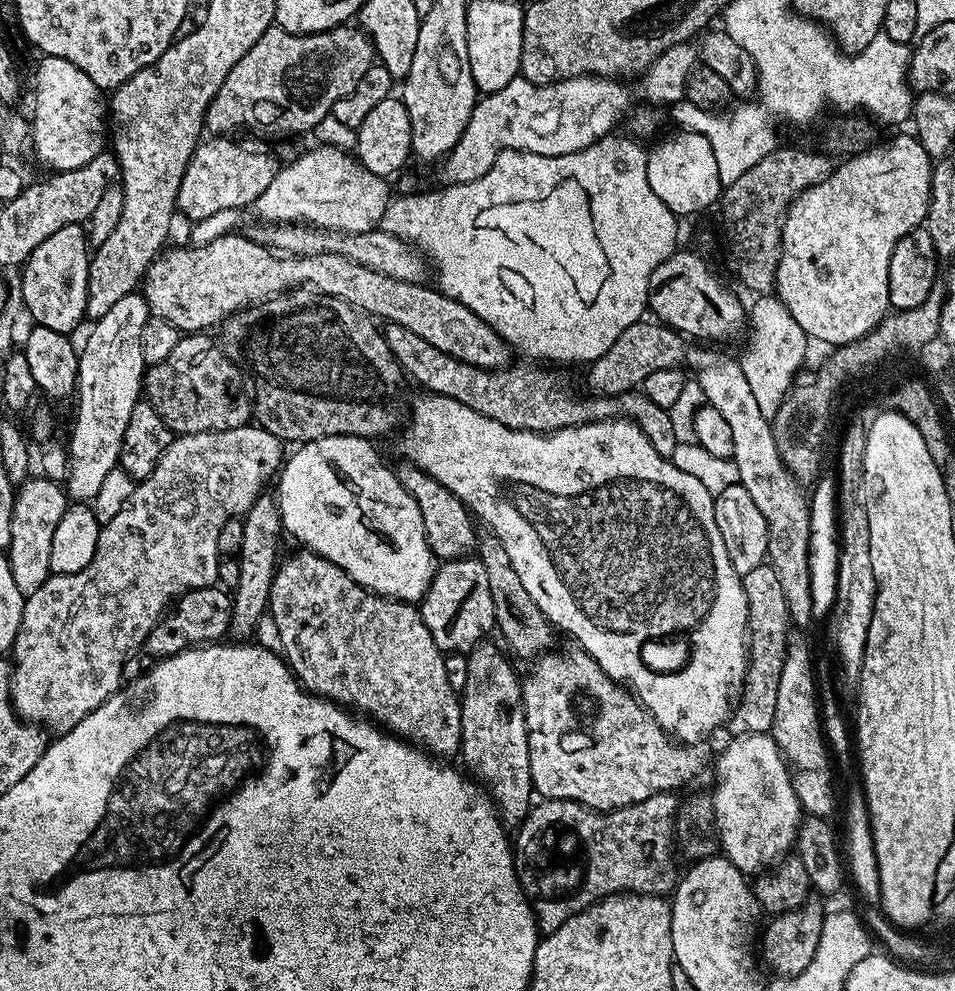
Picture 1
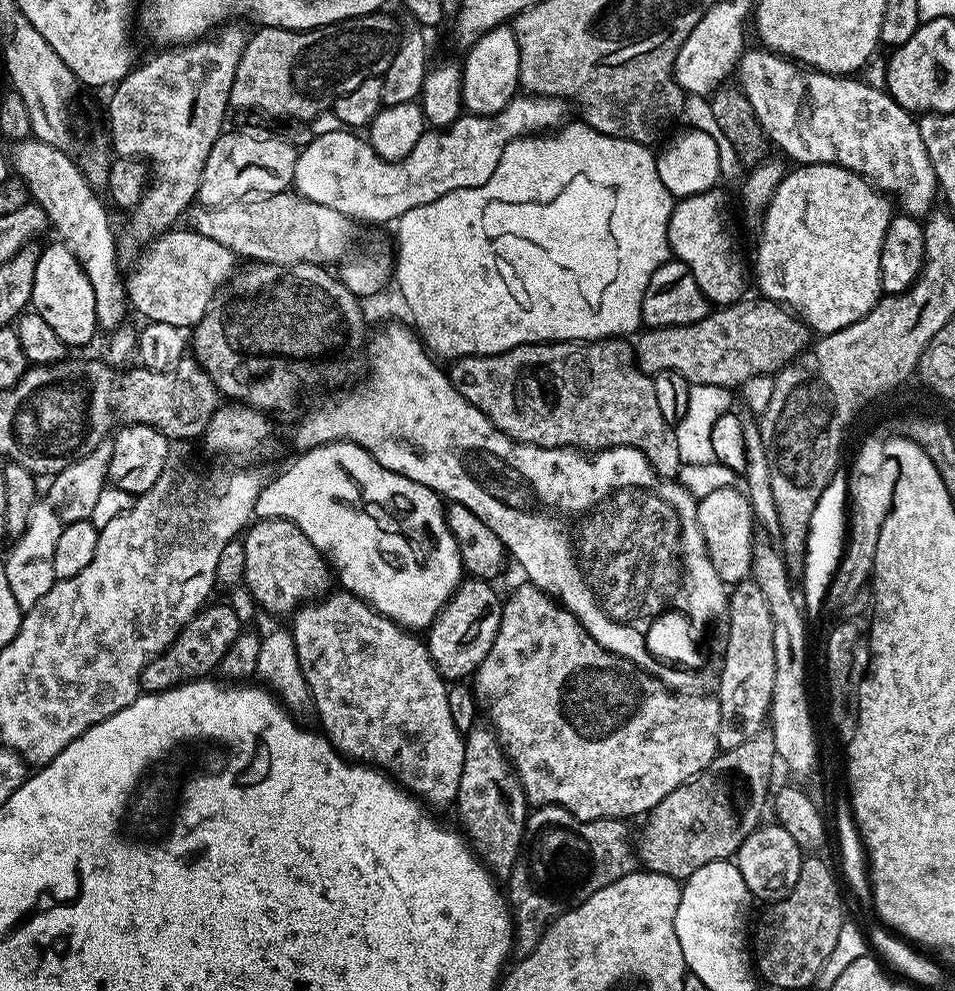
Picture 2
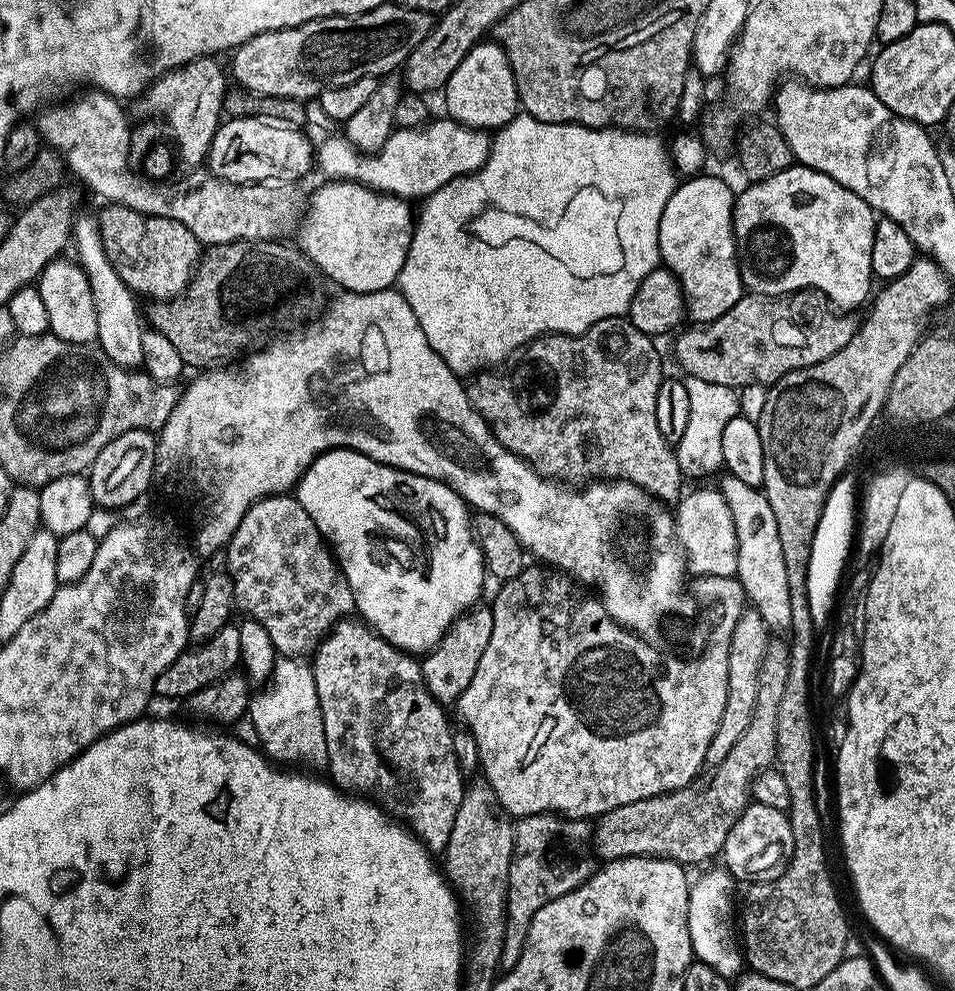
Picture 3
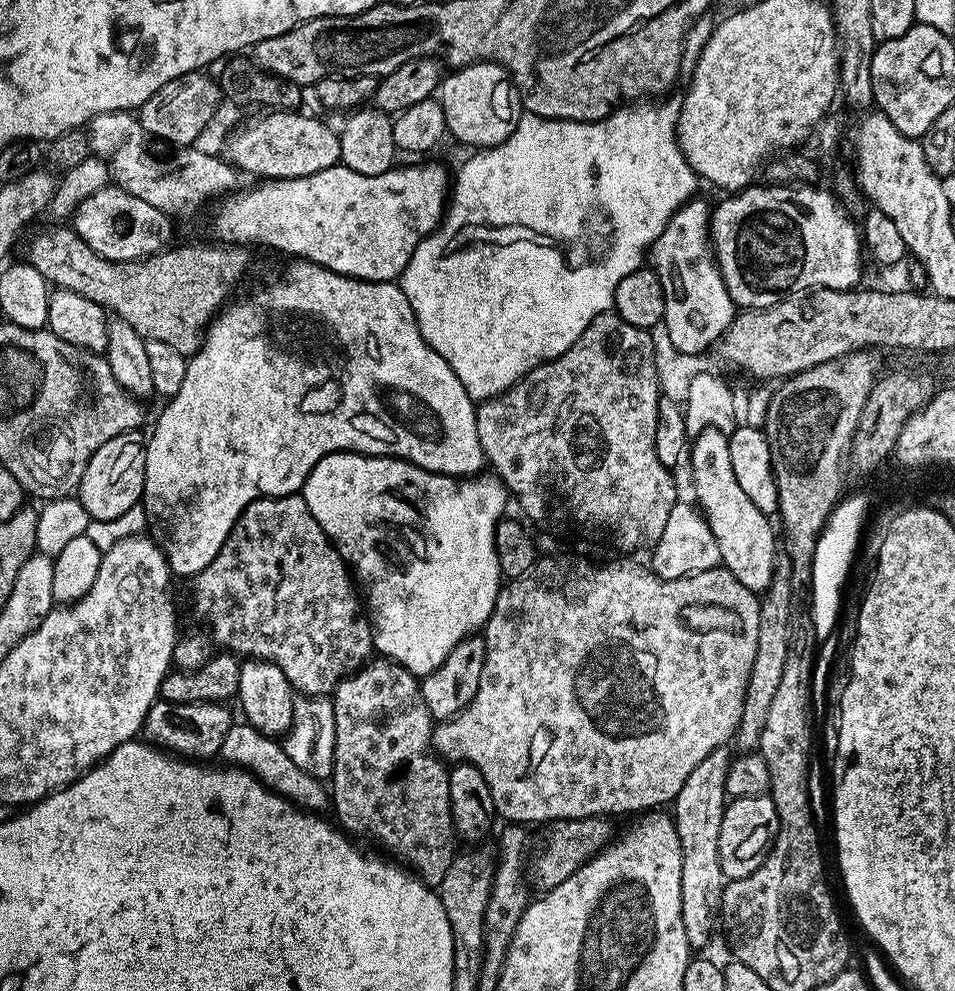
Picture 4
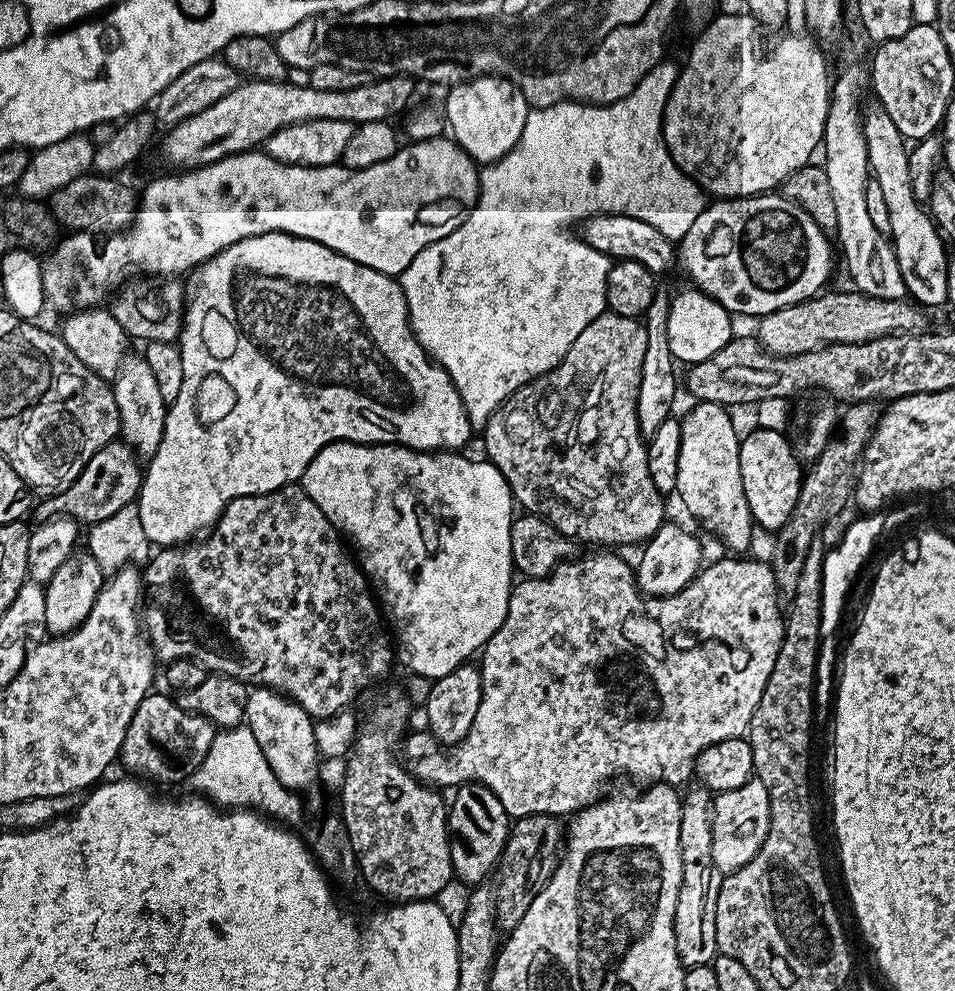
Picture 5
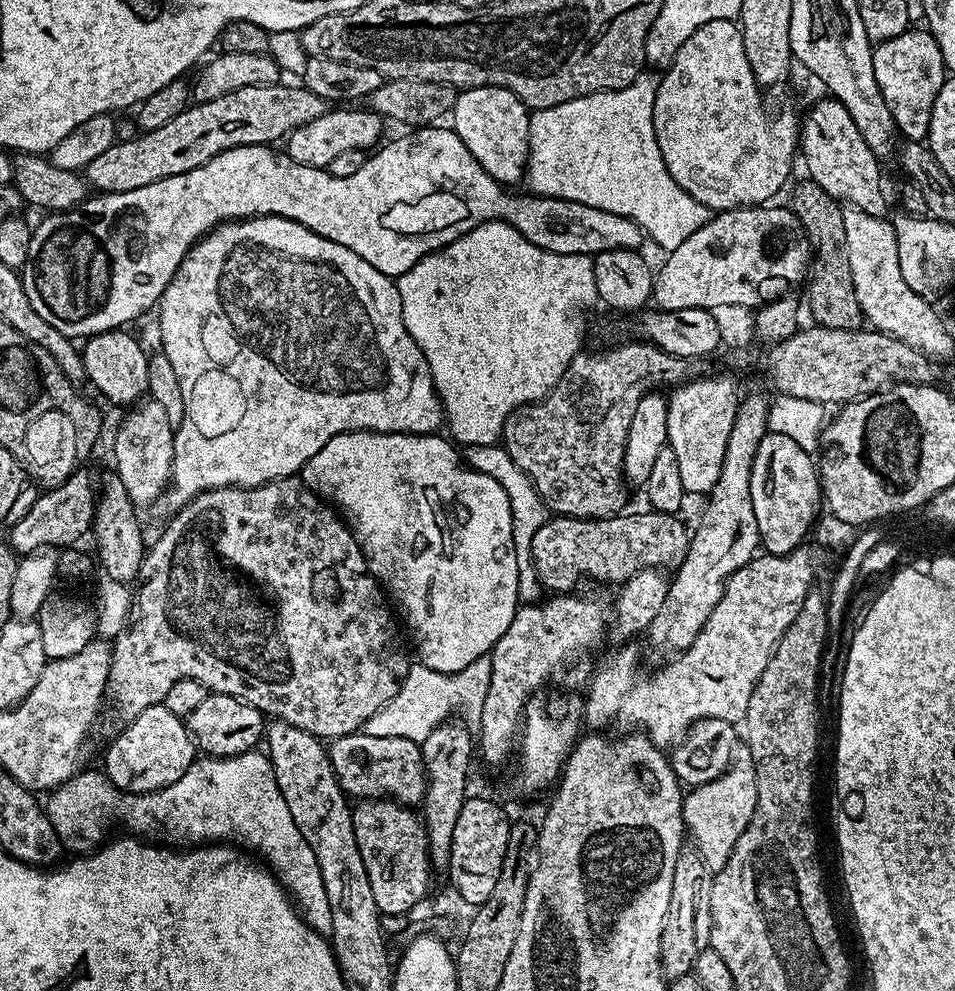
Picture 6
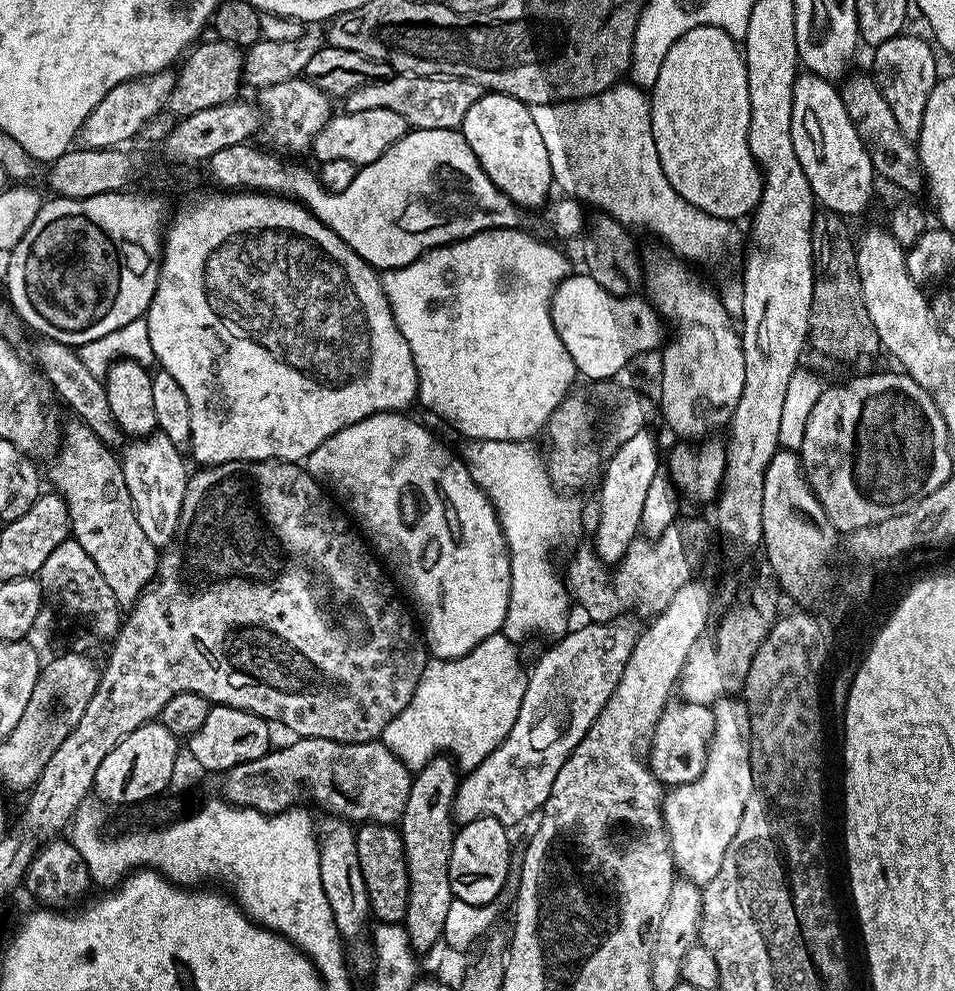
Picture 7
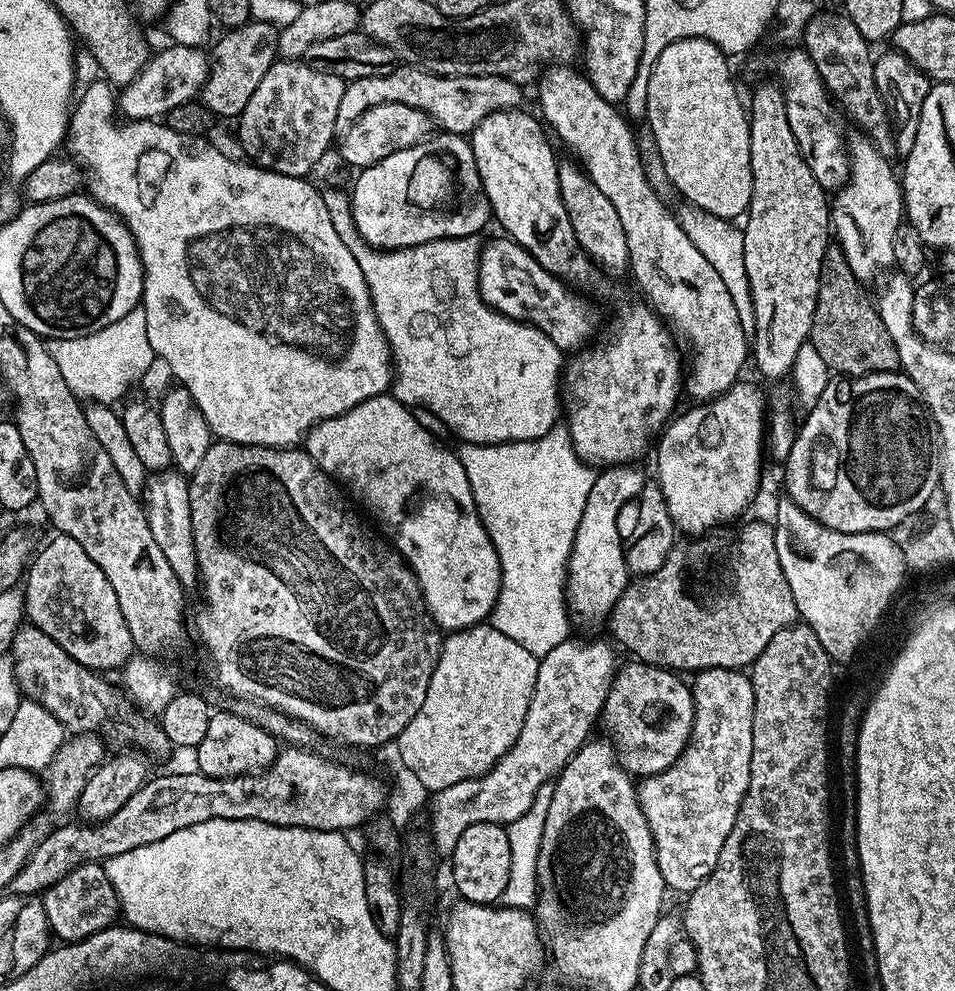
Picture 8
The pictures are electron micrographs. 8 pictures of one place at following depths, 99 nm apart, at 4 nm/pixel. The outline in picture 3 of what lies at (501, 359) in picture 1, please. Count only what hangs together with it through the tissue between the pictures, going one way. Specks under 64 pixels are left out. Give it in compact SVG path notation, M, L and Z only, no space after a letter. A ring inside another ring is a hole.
M105 203L103 207L98 212L100 241L118 278L137 297L149 296L147 299L152 302L180 296L200 263L202 246L198 238L182 222L174 222L169 216L147 216L121 204Z

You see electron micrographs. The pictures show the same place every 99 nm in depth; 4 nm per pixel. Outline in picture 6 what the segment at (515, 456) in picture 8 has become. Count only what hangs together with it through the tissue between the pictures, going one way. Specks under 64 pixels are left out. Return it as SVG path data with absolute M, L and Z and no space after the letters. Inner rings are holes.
M499 443L487 444L486 446L469 444L463 449L462 459L469 468L494 478L494 482L498 482L498 486L502 486L502 490L506 490L506 498L510 498L514 546L516 547L516 557L518 558L518 594L521 601L539 601L542 596L542 585L536 577L536 571L532 565L532 542L534 534L538 532L538 526L542 526L546 519L544 499L537 494L531 478L517 466L514 458L510 458L508 451Z

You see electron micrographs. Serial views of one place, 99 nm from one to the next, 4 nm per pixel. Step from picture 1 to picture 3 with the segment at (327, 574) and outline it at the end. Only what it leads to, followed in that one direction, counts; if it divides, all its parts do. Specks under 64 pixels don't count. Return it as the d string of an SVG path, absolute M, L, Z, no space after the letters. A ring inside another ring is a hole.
M349 618L340 620L333 626L332 631L320 641L316 651L311 653L310 665L314 682L317 684L318 701L321 702L322 721L325 722L325 744L328 756L326 770L329 772L327 775L330 777L331 783L342 792L355 794L379 804L389 816L403 822L428 847L429 852L443 853L444 847L450 842L450 830L454 830L454 818L458 814L458 806L462 806L466 776L461 772L460 764L456 761L454 754L454 728L448 725L448 716L444 713L447 712L445 705L439 704L430 694L428 687L424 685L424 675L420 669L421 661L383 640L363 620Z

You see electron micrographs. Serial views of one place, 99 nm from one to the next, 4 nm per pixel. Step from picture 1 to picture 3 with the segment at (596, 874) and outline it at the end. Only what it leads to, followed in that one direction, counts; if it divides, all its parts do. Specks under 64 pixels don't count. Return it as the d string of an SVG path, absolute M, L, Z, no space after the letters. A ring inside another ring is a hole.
M543 812L537 816L519 817L514 827L516 833L506 894L506 930L500 959L501 973L509 972L518 958L522 958L534 914L538 914L546 902L554 902L554 898L562 898L562 894L570 894L585 884L598 868L594 848L590 843L594 832L587 819L565 818L559 814Z

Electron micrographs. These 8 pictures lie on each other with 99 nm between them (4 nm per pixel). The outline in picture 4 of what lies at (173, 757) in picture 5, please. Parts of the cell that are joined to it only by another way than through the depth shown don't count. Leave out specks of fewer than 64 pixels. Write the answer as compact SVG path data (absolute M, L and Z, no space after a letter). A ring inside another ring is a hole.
M157 699L144 719L143 739L181 758L197 762L211 761L211 756L220 756L222 742L226 742L226 734L234 723L234 716L228 707L224 702L170 702Z

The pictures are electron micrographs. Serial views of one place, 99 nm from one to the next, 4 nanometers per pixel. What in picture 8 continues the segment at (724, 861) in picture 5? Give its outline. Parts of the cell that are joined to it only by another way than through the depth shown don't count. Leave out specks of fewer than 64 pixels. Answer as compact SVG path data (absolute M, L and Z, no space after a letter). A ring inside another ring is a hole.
M704 668L701 672L695 673L693 680L696 681L691 681L690 687L692 689L692 701L694 702L694 722L692 723L692 736L688 740L688 744L670 767L653 776L643 777L636 789L636 797L640 803L640 809L650 826L650 834L656 847L658 870L664 879L664 887L671 891L673 888L674 891L681 892L681 894L693 892L714 870L714 866L718 862L718 854L722 854L722 846L726 842L730 830L734 830L734 822L738 818L738 810L742 806L742 798L748 789L748 783L750 782L750 754L754 750L754 690L752 689L751 679L743 671L735 668Z

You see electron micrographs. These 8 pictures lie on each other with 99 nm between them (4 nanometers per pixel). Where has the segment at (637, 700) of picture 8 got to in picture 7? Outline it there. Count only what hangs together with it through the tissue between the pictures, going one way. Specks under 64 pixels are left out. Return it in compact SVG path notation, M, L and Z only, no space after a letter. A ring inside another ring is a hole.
M670 702L662 710L660 720L650 741L652 753L647 753L646 763L664 786L685 784L702 774L708 761L708 742L716 726L716 716L707 704Z

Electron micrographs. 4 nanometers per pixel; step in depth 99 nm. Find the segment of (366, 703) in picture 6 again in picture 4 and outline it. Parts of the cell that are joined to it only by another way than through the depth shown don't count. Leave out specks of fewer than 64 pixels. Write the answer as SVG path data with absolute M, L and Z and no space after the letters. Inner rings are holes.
M303 495L264 496L260 500L250 502L242 510L240 517L236 519L236 525L230 530L226 542L222 542L222 550L218 550L218 558L214 558L214 562L210 562L210 566L206 566L206 570L199 572L191 584L192 596L196 599L196 608L208 619L209 626L207 625L207 627L210 629L213 641L221 649L240 658L273 660L282 670L282 674L286 674L286 678L297 693L309 697L327 697L344 677L351 676L356 669L364 667L366 661L373 655L372 626L362 607L362 600L358 595L353 573L338 554L338 550L329 540L328 535L322 530L322 526L318 526L318 518L314 518L314 514L310 514L310 506L306 506Z

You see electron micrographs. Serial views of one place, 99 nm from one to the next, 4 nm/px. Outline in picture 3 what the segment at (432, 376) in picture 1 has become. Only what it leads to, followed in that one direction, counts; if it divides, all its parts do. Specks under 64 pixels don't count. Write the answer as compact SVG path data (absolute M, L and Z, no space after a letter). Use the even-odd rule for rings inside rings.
M615 316L590 326L590 330L580 336L542 336L523 349L523 356L524 361L512 373L500 372L504 370L485 370L477 372L466 384L474 410L488 423L488 429L492 431L494 438L498 438L498 442L502 442L502 446L506 446L506 450L532 465L541 476L557 482L629 480L631 484L637 484L639 488L646 490L657 501L676 502L681 499L680 487L686 484L686 477L680 472L675 447L668 444L666 438L662 438L662 430L658 430L658 390L666 378L666 372L660 365L662 352L657 348L657 341L653 337L642 334L642 330L638 330L638 326L634 326L625 317Z

